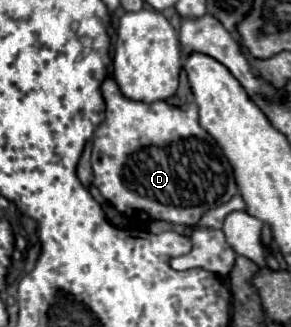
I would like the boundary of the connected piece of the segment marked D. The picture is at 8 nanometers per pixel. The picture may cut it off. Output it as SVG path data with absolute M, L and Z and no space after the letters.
M111 77L101 83L101 93L107 109L105 121L93 133L93 185L119 213L131 219L143 217L143 221L169 221L193 227L205 211L219 207L237 195L233 167L223 153L219 161L219 145L199 125L199 109L195 103L175 107L165 101L131 101L121 95L117 83Z

